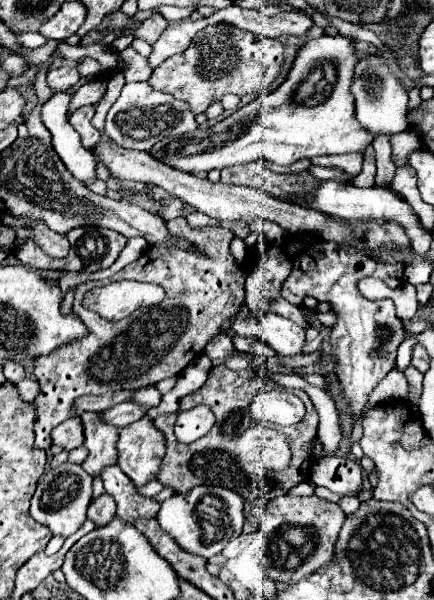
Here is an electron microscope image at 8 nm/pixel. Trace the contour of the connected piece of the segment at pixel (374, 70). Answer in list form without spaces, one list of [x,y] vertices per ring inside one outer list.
[[[369,56],[367,60],[357,62],[351,92],[355,96],[357,120],[369,132],[373,132],[373,136],[399,134],[399,132],[409,128],[409,124],[407,124],[407,102],[409,102],[409,96],[403,90],[403,86],[399,84],[399,80],[391,76],[391,72],[387,70],[385,60],[381,56]]]

